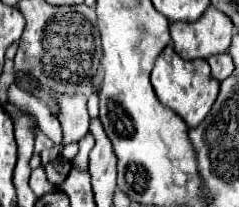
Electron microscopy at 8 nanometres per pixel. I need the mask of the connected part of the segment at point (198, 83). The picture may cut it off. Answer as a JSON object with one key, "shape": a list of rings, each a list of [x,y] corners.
{"shape":[[[171,44],[155,60],[155,66],[151,72],[151,86],[159,102],[171,108],[173,112],[177,112],[189,128],[195,128],[209,114],[219,94],[219,82],[213,80],[207,60],[183,60],[171,48]]]}

